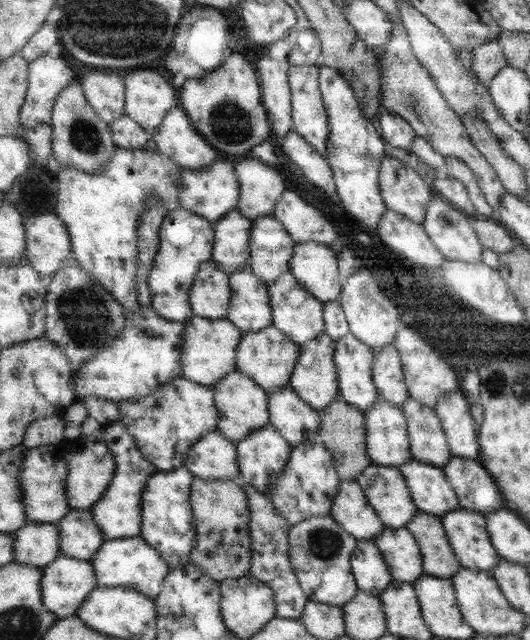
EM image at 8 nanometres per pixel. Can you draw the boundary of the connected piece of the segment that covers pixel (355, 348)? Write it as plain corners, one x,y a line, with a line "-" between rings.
351,332
335,343
339,395
348,405
364,412
380,399
372,376
375,350
360,342

